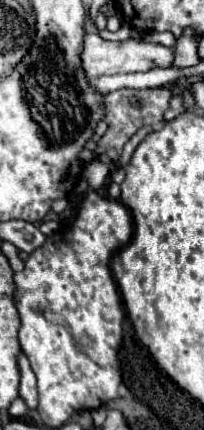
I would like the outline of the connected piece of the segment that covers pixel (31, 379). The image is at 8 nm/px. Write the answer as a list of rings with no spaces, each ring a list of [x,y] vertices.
[[[20,354],[18,358],[18,366],[20,366],[20,374],[22,374],[22,380],[20,380],[20,396],[24,398],[26,406],[30,410],[36,410],[38,408],[38,392],[36,392],[36,376],[30,368],[30,362],[26,360],[26,354]]]

